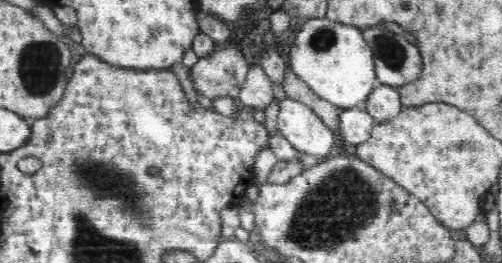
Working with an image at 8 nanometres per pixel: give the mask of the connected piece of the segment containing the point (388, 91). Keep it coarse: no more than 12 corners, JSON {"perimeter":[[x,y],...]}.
{"perimeter":[[379,83],[363,108],[378,124],[403,106],[395,87]]}

